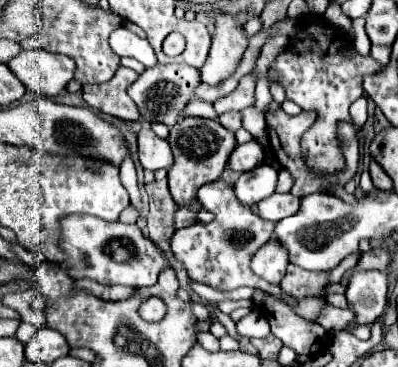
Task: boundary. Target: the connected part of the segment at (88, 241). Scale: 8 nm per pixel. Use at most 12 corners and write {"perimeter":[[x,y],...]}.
{"perimeter":[[61,221],[71,279],[149,287],[171,267],[137,225]]}

